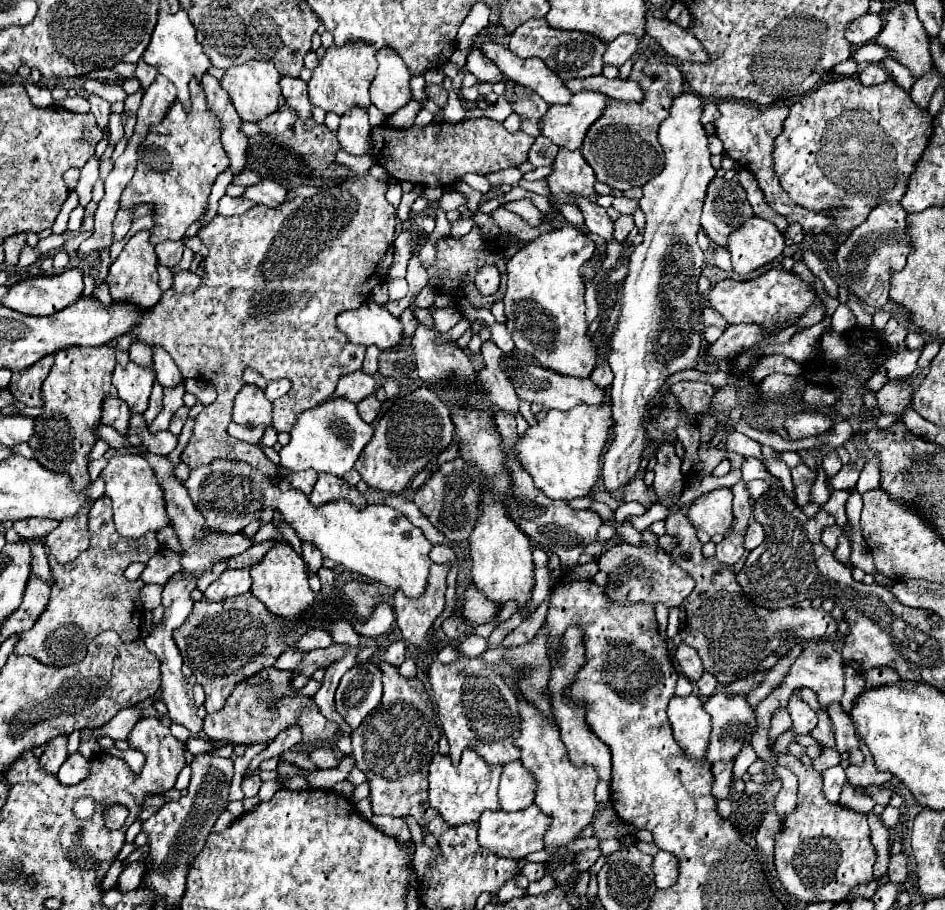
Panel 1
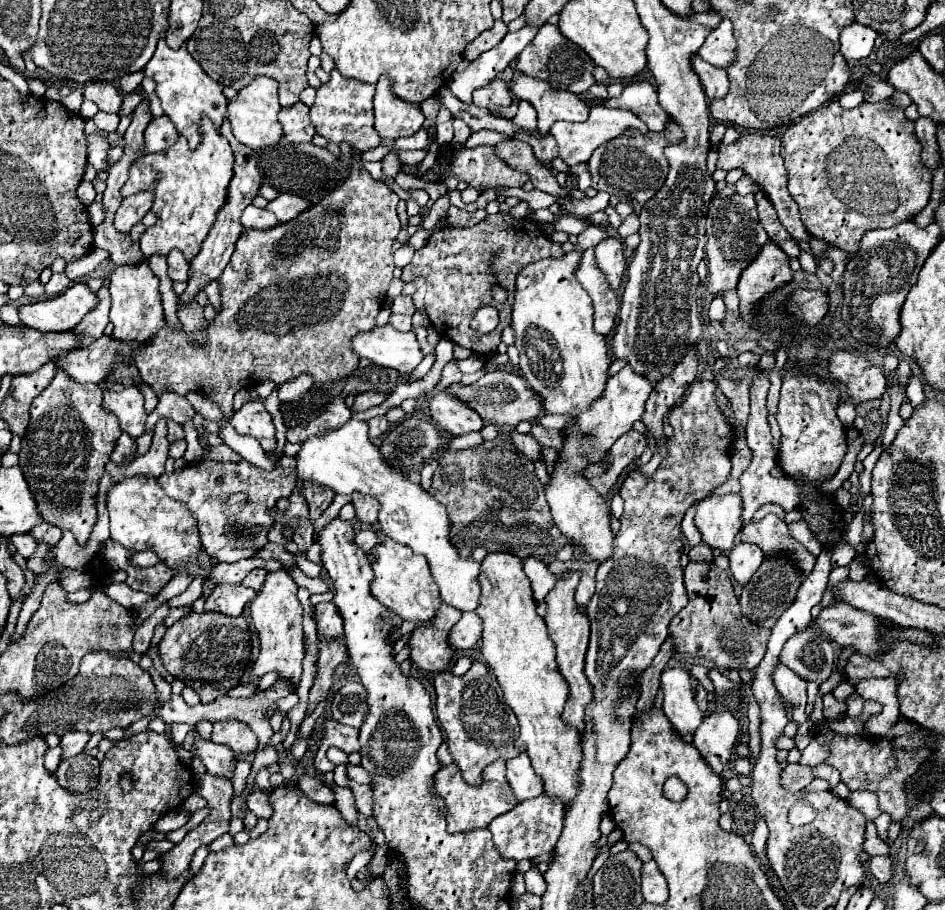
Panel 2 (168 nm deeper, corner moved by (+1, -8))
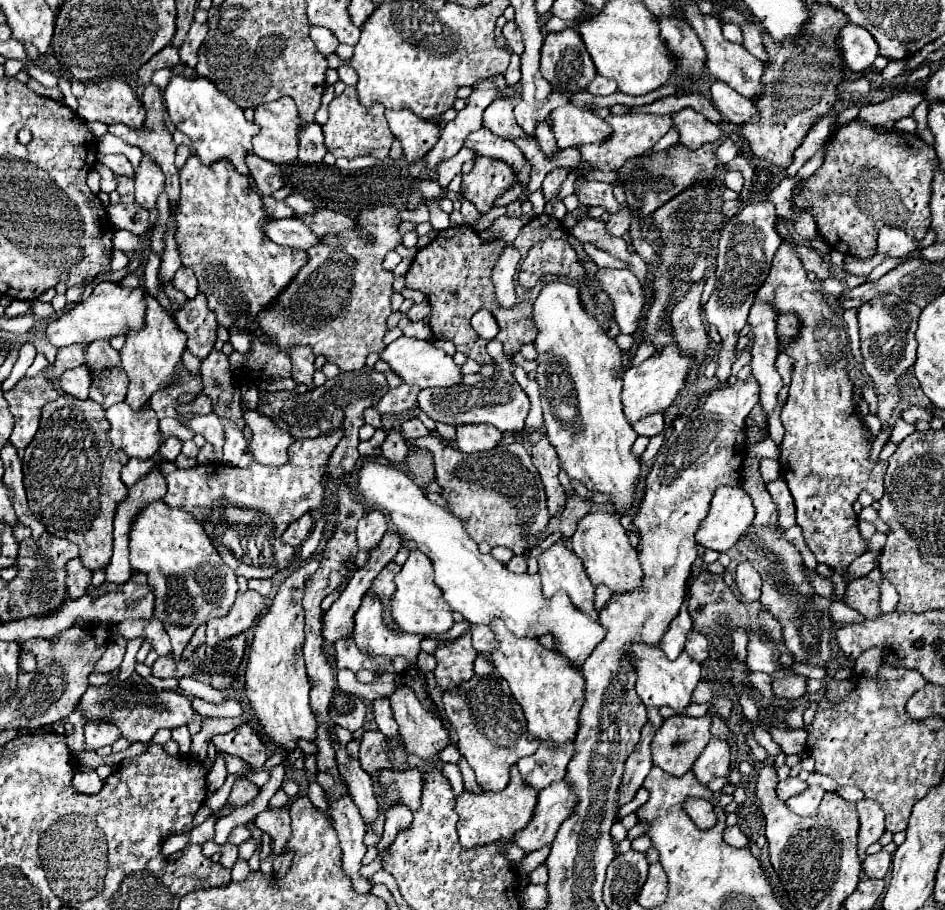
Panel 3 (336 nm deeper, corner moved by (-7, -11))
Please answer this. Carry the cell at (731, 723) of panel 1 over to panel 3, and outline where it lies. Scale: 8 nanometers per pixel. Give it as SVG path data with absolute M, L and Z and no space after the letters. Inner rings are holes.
M712 738L700 758L694 762L692 772L700 784L708 784L716 776L728 776L730 772L730 746L724 740Z

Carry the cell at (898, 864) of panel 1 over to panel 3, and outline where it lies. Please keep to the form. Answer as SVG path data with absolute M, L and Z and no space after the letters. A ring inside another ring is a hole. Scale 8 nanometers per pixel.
M878 852L878 854L866 856L866 860L862 864L862 872L868 878L884 878L890 868L890 862L892 862L892 854L888 854L888 852Z

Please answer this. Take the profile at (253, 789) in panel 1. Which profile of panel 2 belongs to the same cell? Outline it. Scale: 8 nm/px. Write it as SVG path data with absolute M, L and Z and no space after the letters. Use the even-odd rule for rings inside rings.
M256 789L250 793L248 797L248 809L256 815L256 817L264 817L268 819L272 815L272 807L268 803L268 795L262 789Z

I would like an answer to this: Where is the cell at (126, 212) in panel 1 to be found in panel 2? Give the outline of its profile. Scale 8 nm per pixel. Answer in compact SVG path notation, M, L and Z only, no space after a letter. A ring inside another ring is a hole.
M138 193L138 195L132 195L132 197L126 197L120 205L120 209L116 211L116 219L114 219L114 225L118 231L122 233L130 233L130 229L142 221L142 217L150 211L152 207L152 199L154 195L152 193Z

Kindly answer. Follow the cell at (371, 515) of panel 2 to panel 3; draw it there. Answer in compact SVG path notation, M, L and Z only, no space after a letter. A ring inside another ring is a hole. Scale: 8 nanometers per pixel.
M372 510L368 512L356 526L356 536L358 536L358 548L364 552L370 552L378 546L382 536L388 530L388 522L382 512Z

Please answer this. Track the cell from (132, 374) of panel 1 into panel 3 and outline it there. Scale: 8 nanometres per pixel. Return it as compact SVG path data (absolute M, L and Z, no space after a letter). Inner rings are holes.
M118 402L106 410L106 420L110 422L108 438L112 452L122 450L128 458L148 460L160 450L162 434L158 418L148 406L132 410L126 402Z

